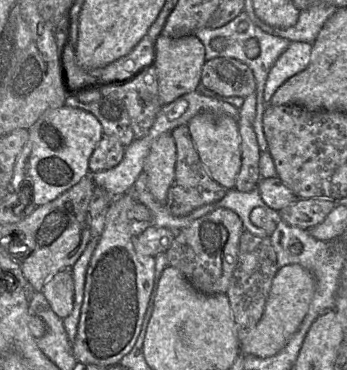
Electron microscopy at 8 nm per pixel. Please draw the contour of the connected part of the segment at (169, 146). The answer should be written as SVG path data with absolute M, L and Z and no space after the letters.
M165 132L151 143L143 165L147 190L159 203L166 204L167 192L174 179L175 163L175 141L171 132Z

